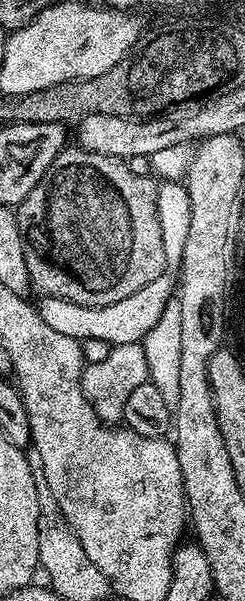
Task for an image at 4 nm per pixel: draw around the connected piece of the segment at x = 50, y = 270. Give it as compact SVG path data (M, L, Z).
M77 145L63 149L56 161L52 161L45 179L16 207L31 284L39 287L43 296L60 297L89 307L112 305L112 301L132 297L136 289L144 289L148 281L156 281L156 277L166 271L157 201L158 183L150 175L134 173L127 160L117 155L84 151Z

